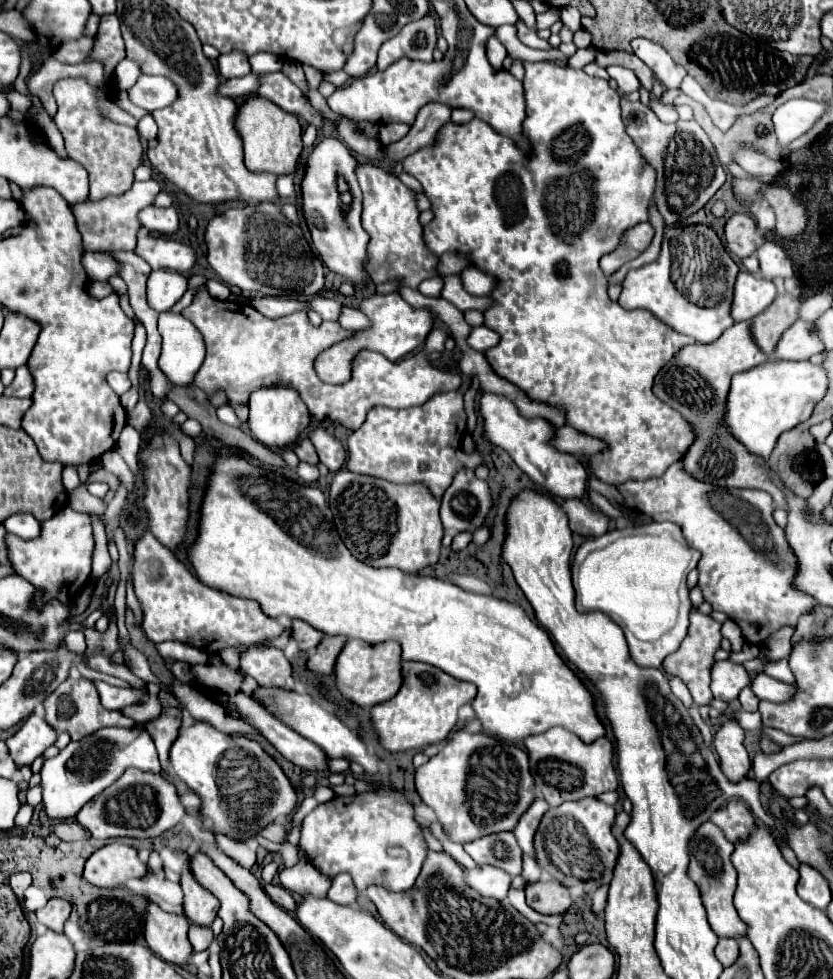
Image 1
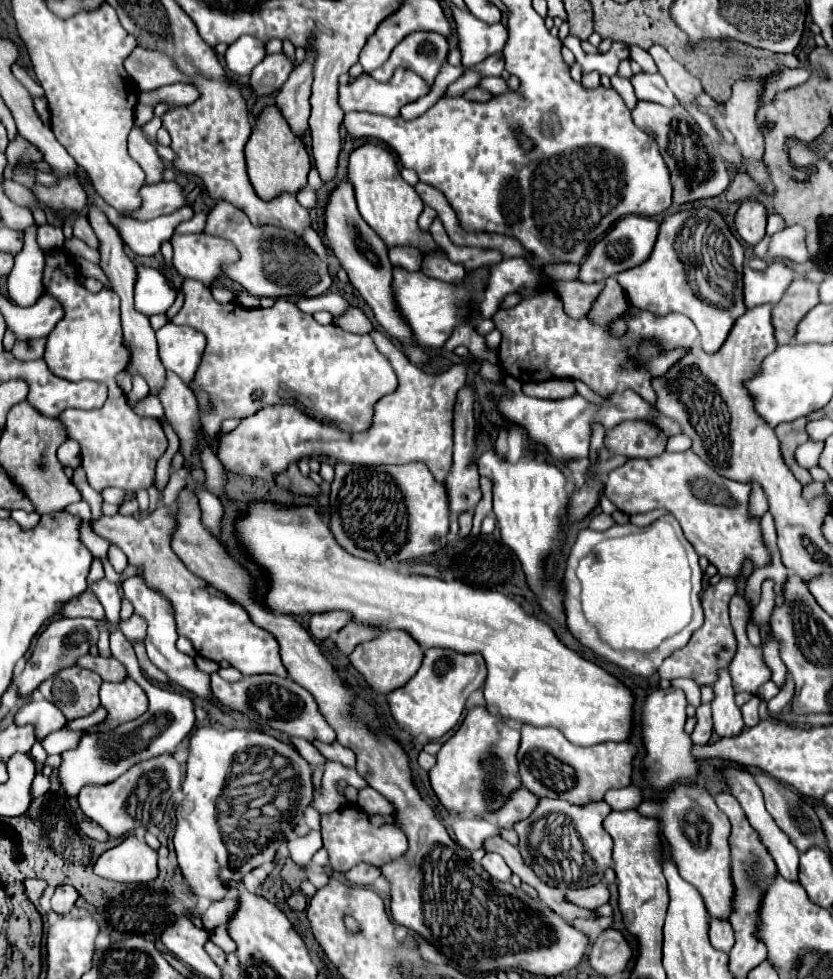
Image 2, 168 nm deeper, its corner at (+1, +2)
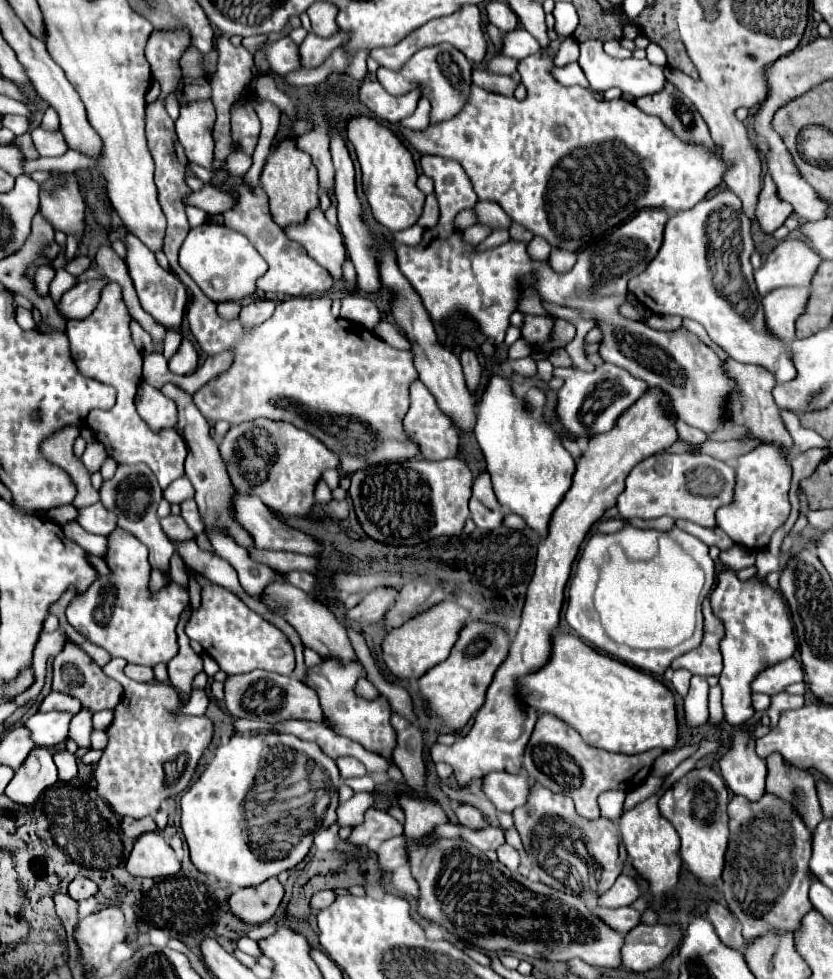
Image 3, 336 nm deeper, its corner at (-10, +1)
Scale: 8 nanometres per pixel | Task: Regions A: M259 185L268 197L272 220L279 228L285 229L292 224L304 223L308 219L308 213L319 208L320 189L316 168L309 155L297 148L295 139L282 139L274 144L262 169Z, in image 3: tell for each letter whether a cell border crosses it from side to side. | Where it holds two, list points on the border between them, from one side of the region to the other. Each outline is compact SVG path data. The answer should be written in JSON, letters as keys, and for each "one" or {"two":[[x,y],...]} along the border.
{"A":"one"}

